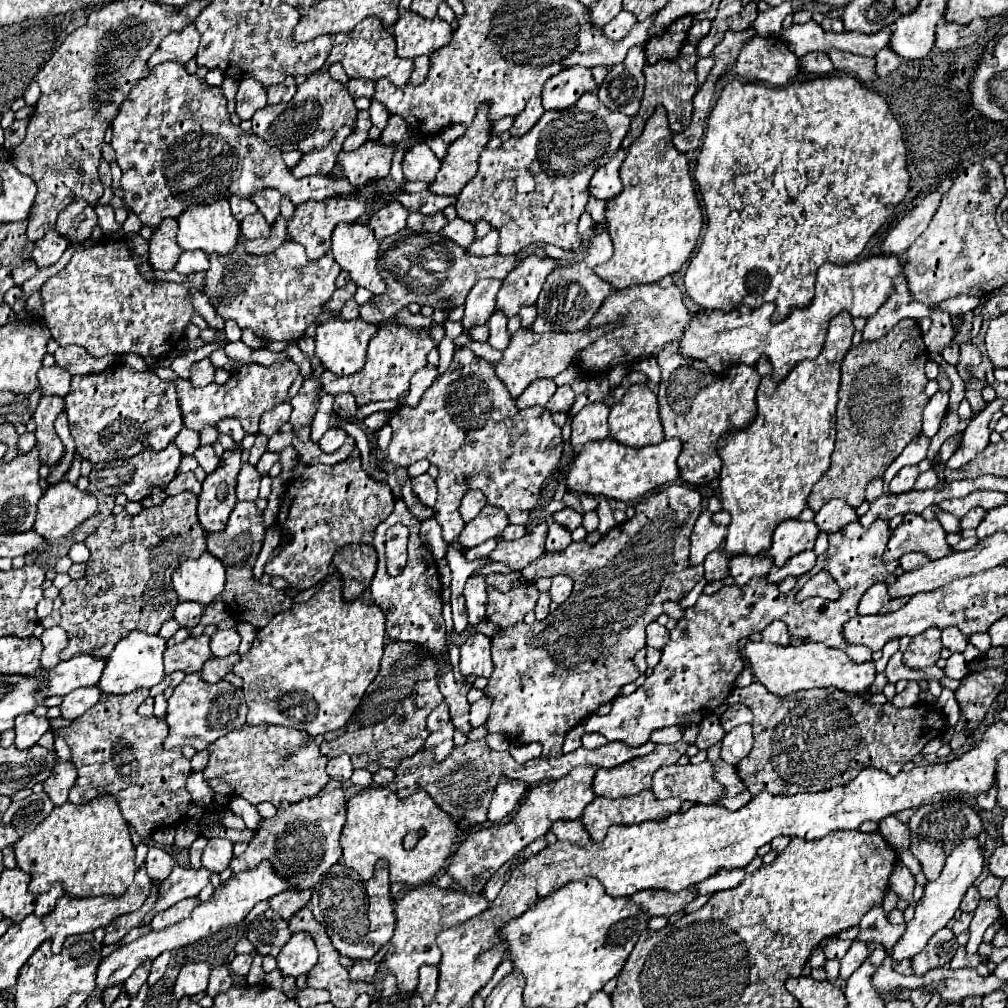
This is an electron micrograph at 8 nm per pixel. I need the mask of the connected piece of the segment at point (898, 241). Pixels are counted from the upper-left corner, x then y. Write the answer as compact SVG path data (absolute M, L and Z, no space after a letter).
M940 191L922 197L888 233L888 237L882 243L882 253L904 253L916 241L916 237L920 237L922 231L928 227L928 221L940 205L940 199Z

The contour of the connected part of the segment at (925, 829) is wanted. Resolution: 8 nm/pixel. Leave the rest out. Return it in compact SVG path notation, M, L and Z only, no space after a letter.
M942 795L918 807L918 811L910 817L908 827L912 833L910 851L920 861L922 873L926 875L928 881L934 881L940 875L946 857L950 855L950 851L956 845L962 845L964 839L978 837L982 833L982 821L978 817L978 809L974 807L974 799L972 797L954 797L954 795L950 797Z

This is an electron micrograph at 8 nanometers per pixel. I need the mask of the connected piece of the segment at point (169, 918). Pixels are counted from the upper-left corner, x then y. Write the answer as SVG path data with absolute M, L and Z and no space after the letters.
M198 897L182 899L182 901L178 901L176 905L172 905L170 909L166 909L166 911L154 915L150 927L152 927L154 931L160 931L160 929L166 929L166 927L170 927L170 925L174 925L174 923L180 923L180 921L186 919L186 917L194 911L194 907L198 907L198 905L200 905L200 899L198 899Z

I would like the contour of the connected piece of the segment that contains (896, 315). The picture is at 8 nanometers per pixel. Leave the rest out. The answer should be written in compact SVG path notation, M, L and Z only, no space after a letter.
M902 277L894 279L896 293L888 297L888 301L878 309L874 317L866 319L866 325L862 329L862 341L878 341L884 337L900 319L912 317L912 319L922 319L930 317L933 310L928 305L922 305L910 295L908 283L902 281Z

